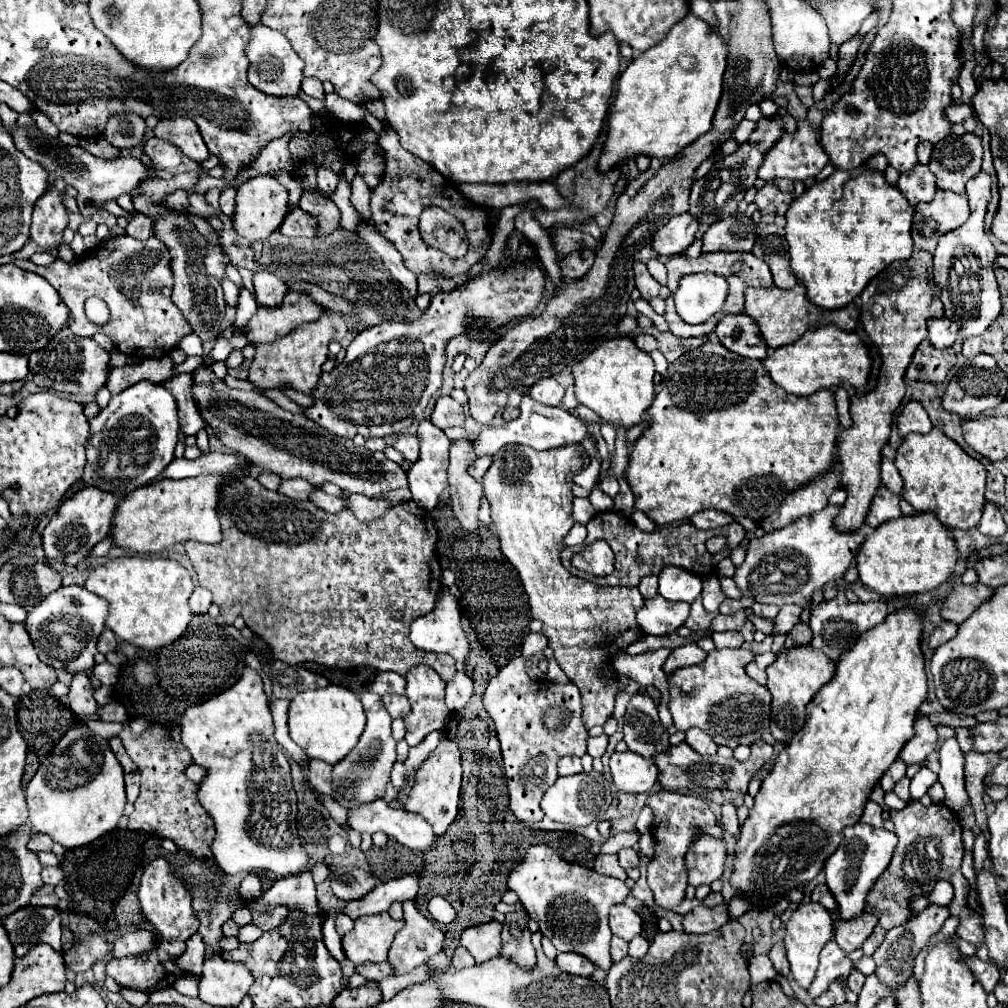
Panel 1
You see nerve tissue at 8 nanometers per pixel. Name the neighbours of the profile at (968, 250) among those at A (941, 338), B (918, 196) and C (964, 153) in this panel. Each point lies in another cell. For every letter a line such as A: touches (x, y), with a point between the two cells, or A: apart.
A: touches (953, 321)
B: apart
C: touches (970, 180)

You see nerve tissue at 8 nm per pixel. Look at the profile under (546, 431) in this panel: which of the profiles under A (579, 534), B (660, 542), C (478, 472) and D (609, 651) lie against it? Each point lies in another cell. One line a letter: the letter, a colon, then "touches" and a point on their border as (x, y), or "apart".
A: apart
B: apart
C: touches (485, 454)
D: touches (536, 448)

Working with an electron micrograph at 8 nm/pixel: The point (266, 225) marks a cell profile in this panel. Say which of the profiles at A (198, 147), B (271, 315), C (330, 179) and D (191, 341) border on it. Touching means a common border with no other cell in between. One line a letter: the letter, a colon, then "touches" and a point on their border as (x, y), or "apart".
A: apart
B: apart
C: apart
D: apart

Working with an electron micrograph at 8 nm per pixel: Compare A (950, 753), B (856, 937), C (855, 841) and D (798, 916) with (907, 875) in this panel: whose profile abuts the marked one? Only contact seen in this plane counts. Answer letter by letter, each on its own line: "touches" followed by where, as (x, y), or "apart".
A: touches (950, 808)
B: touches (873, 929)
C: touches (883, 871)
D: apart

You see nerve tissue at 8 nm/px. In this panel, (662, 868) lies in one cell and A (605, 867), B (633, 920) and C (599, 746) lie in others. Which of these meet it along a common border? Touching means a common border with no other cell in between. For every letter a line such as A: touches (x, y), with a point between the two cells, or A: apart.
A: apart
B: apart
C: apart

